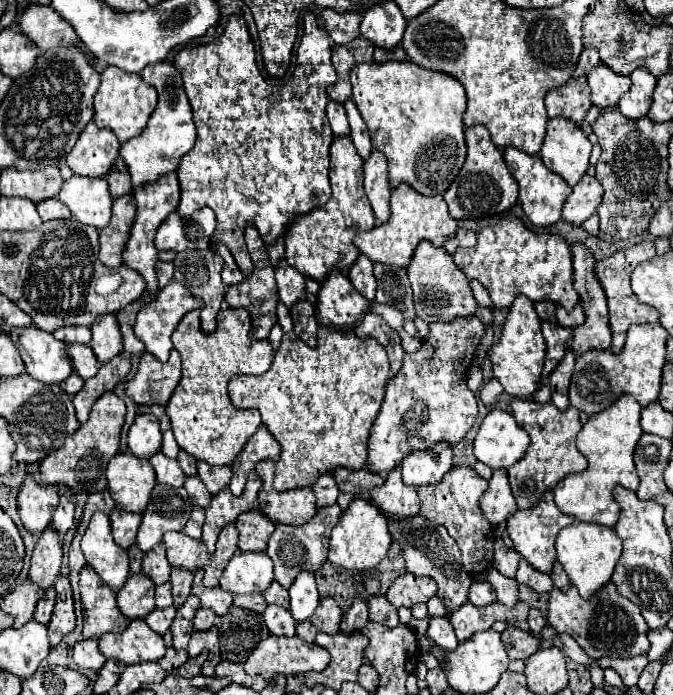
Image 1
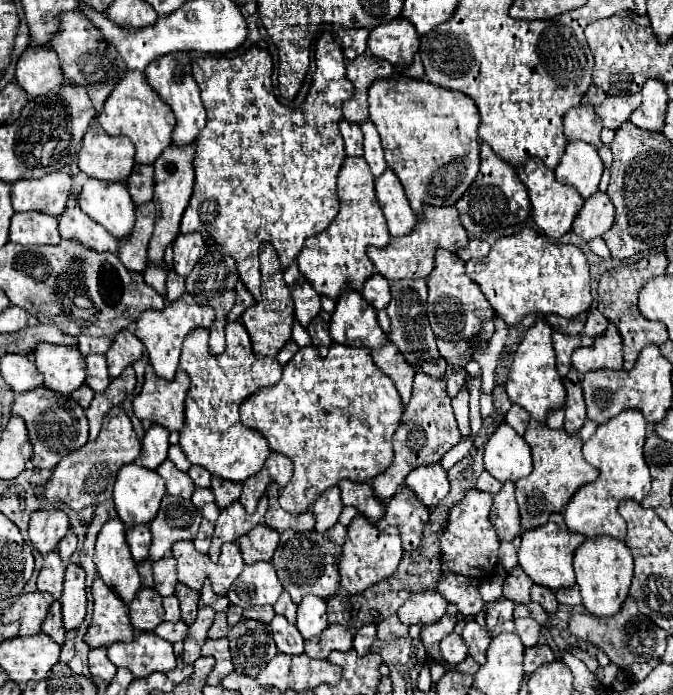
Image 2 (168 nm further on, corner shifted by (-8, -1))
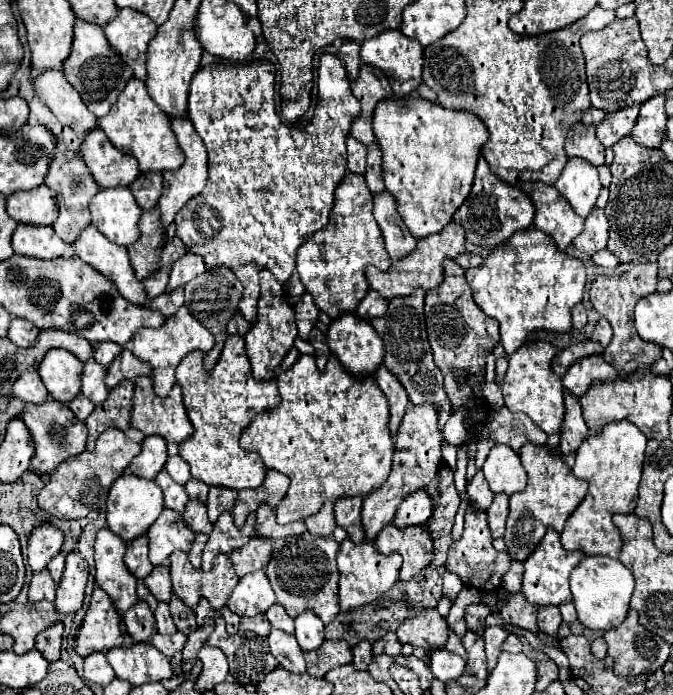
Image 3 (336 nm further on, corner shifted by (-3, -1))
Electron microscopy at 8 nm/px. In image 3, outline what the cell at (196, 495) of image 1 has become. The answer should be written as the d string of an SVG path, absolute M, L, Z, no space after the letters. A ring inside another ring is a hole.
M195 499L189 501L187 507L185 507L185 523L189 523L189 527L195 533L209 533L211 521L207 519L207 507L205 507L205 503L199 503Z

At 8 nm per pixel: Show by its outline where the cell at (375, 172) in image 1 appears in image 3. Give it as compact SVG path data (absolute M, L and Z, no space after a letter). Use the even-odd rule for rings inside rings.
M389 191L373 193L373 215L375 215L377 225L381 227L381 233L385 239L385 249L389 251L393 261L399 257L405 257L407 253L413 251L417 241L405 227L401 215L397 211L397 203L395 203L393 195L389 195Z

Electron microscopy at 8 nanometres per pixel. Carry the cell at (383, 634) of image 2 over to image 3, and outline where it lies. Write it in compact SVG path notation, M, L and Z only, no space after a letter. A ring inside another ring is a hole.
M385 633L381 639L373 643L373 653L389 653L389 655L399 655L401 653L401 643L397 641L395 633Z

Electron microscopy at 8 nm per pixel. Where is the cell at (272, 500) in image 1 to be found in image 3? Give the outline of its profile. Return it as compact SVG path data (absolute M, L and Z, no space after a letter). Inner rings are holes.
M261 503L261 507L257 509L257 525L255 525L255 533L261 537L271 537L271 539L279 539L283 535L299 535L305 533L307 527L303 521L297 523L289 523L289 525L279 525L275 521L275 509Z

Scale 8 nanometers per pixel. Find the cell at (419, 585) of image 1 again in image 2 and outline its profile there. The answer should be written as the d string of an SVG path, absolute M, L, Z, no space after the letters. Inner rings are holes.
M426 591L412 595L398 611L398 619L404 625L420 625L426 627L430 623L436 623L446 613L448 601L438 591Z

